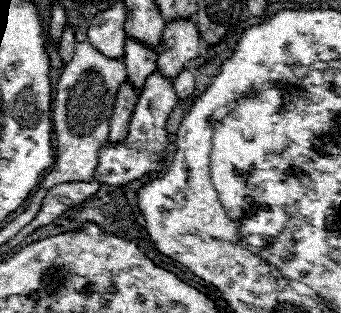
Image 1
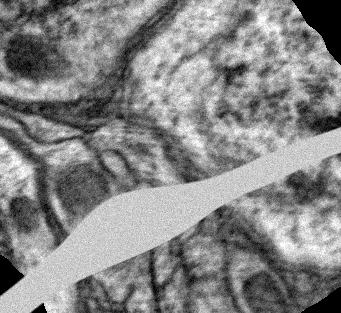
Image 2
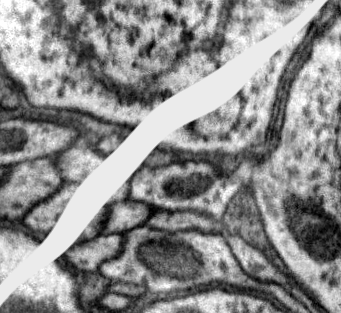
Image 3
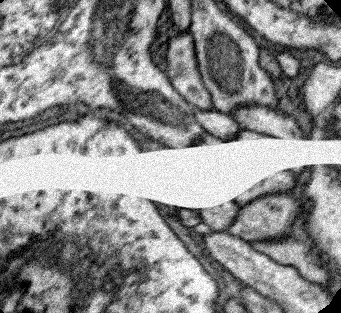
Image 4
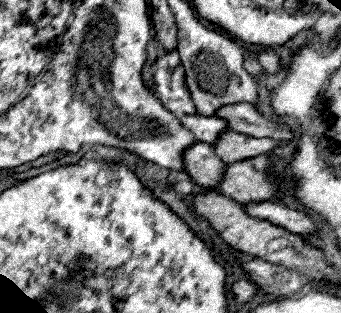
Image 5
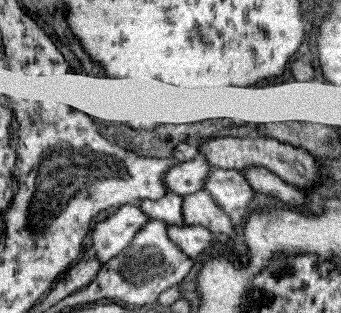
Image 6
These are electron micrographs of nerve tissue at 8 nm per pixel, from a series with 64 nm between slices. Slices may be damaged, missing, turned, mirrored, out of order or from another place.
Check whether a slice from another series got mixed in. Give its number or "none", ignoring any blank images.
none

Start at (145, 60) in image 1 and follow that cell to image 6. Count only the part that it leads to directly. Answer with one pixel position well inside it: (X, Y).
(167, 207)

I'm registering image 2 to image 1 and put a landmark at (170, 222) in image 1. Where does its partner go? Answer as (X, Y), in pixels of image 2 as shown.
(144, 83)

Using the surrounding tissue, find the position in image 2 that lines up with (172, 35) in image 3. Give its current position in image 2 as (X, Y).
(250, 77)

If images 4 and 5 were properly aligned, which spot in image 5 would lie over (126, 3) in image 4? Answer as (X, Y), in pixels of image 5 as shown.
(111, 30)

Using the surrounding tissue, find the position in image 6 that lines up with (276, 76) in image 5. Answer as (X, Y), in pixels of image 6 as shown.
(205, 300)

